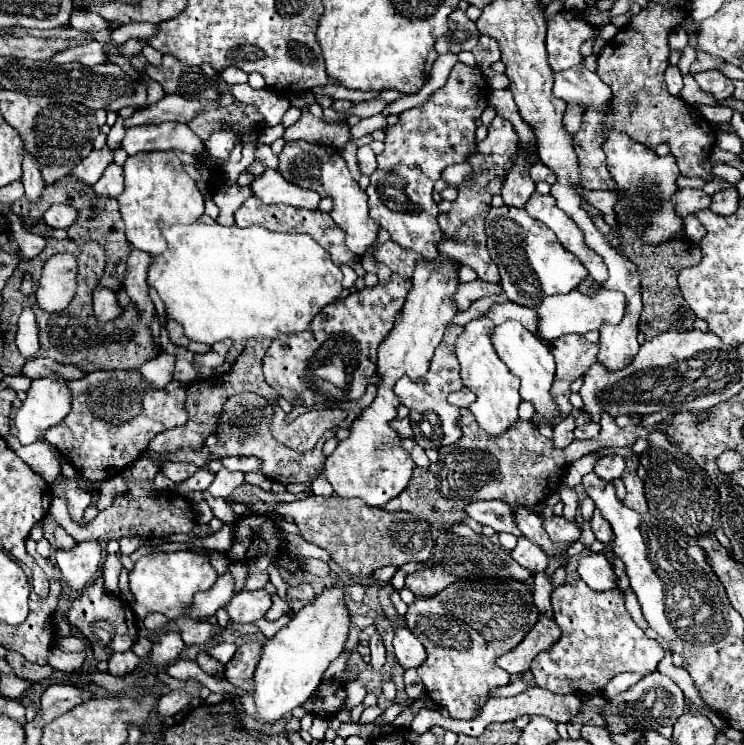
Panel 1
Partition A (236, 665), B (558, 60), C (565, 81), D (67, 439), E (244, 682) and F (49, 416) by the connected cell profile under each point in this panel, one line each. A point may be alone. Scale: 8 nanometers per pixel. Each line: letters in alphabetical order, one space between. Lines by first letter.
A E
B
C
D
F

